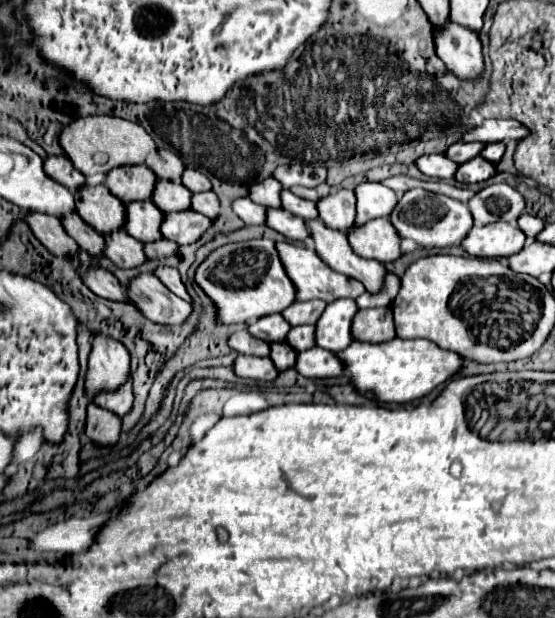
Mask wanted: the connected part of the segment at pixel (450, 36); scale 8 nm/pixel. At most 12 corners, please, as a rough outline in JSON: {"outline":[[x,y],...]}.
{"outline":[[456,22],[432,30],[438,58],[458,78],[482,72],[478,34]]}

